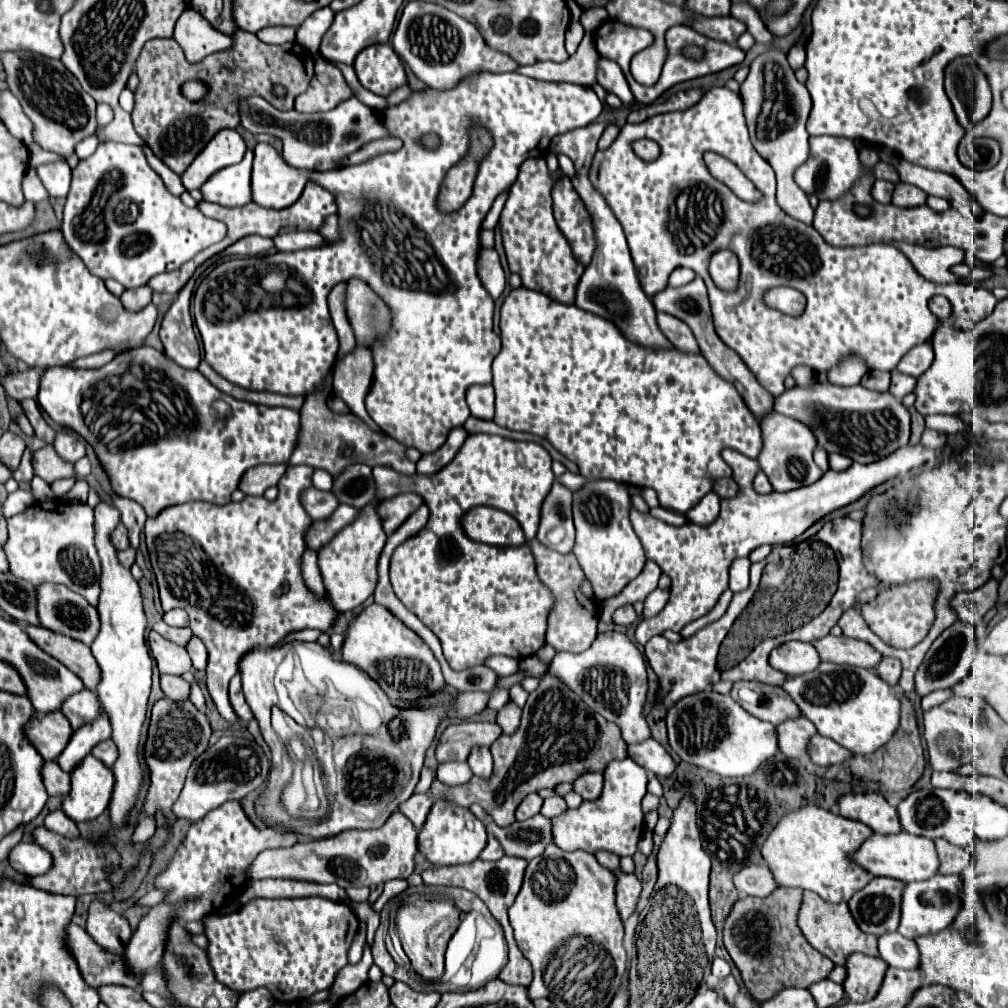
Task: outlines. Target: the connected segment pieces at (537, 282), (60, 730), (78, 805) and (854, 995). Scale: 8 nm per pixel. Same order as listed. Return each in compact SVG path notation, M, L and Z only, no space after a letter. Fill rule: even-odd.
M528 158L510 186L510 196L500 216L500 232L510 272L522 276L522 286L536 290L556 302L574 304L576 284L584 272L584 264L576 260L566 236L560 232L552 214L552 188L558 178L546 166L544 158Z
M62 712L36 716L36 720L28 724L26 732L46 762L54 762L60 756L60 752L68 746L68 740L74 734L72 726L68 724Z
M86 756L84 762L72 772L70 800L62 802L62 810L74 822L86 822L98 818L112 798L114 774L94 756Z
M856 954L848 958L848 980L844 982L844 992L852 1002L868 1002L872 1000L886 976L888 964L882 958L870 958L864 954Z

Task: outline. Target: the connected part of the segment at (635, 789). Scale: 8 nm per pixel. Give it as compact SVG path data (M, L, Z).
M632 758L616 760L604 770L604 792L600 800L584 802L576 810L566 810L564 814L552 818L554 822L554 844L566 852L584 850L596 854L600 850L614 852L618 856L634 856L636 844L644 832L644 812L640 802L646 794L648 772L634 764Z

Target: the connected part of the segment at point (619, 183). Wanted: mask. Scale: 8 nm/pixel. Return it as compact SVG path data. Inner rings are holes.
M726 86L710 88L708 96L704 96L700 104L694 104L684 112L668 112L654 116L652 120L646 120L642 124L626 124L620 130L620 136L614 140L614 144L608 150L596 154L592 182L604 194L612 212L618 216L624 228L628 248L646 296L652 298L654 294L664 290L668 276L674 268L686 266L694 270L706 282L716 332L722 336L726 346L740 354L740 358L746 362L756 380L774 396L780 396L786 390L784 380L792 374L792 368L800 364L810 366L814 372L826 374L846 358L854 356L860 358L868 370L894 370L900 358L910 348L924 344L932 336L934 316L928 310L928 300L936 294L942 294L952 302L952 322L958 328L972 328L976 320L982 320L984 316L992 314L998 302L992 292L972 282L968 282L966 288L956 290L942 288L940 284L924 280L914 272L910 260L892 244L834 248L826 244L824 238L812 226L788 216L776 202L776 176L772 166L754 150L750 142L742 98L738 92L732 92ZM642 136L660 144L660 156L654 162L644 162L632 150L632 142L640 140ZM706 150L716 152L728 158L732 164L736 164L742 170L742 174L764 192L764 198L758 204L748 204L740 200L724 182L716 180L710 174L708 166L702 160L702 154ZM724 248L730 248L740 258L740 284L734 292L724 292L716 288L708 274L710 256ZM784 284L800 290L808 300L806 310L796 318L774 312L762 302L762 294L766 290Z

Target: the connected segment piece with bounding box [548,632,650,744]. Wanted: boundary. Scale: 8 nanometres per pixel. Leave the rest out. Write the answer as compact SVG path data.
M622 632L598 634L594 644L580 654L556 652L548 666L548 674L568 686L594 712L620 724L622 736L628 744L638 744L650 738L650 728L642 716L642 706L648 690L646 662L634 642Z

